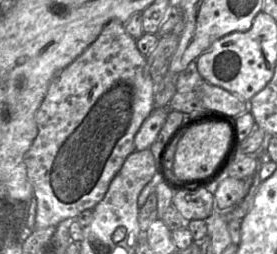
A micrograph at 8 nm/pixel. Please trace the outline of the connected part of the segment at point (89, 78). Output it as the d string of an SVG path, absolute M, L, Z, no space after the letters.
M111 20L106 23L98 37L52 79L47 93L36 112L37 135L25 154L27 175L37 198L34 229L45 229L65 219L75 219L82 211L93 209L102 200L111 181L121 169L126 158L135 151L134 137L142 123L154 109L154 86L154 80L147 70L146 56L139 51L136 39L127 33L124 24L119 20Z

